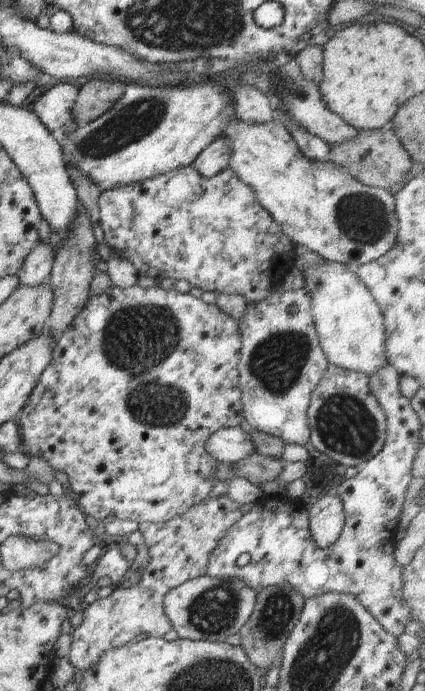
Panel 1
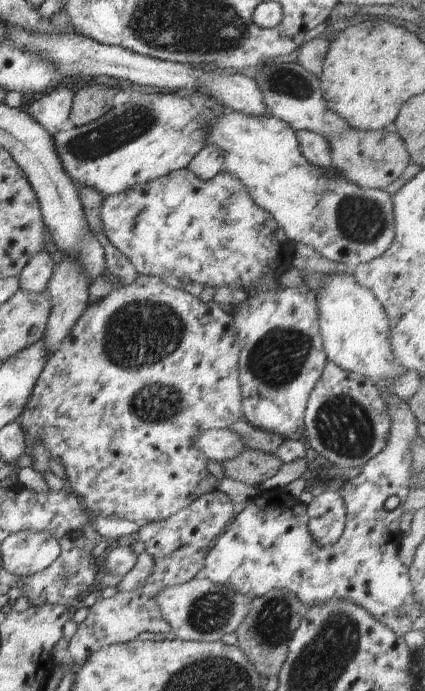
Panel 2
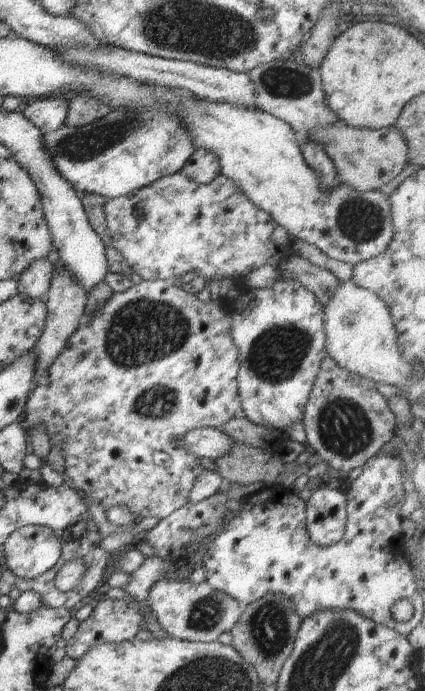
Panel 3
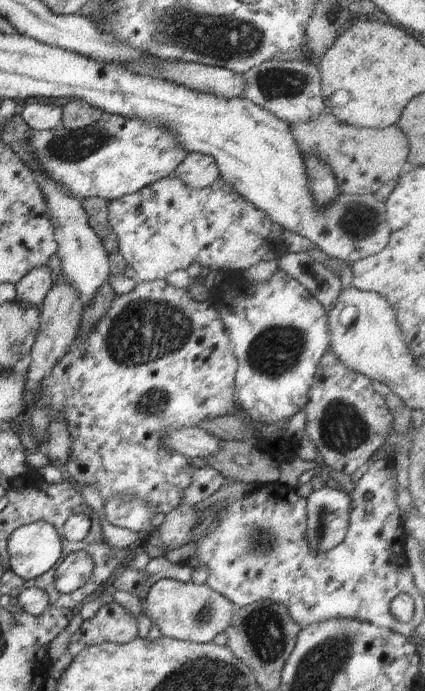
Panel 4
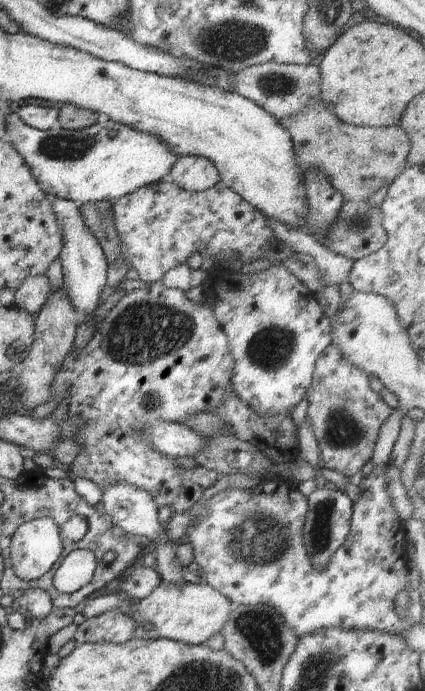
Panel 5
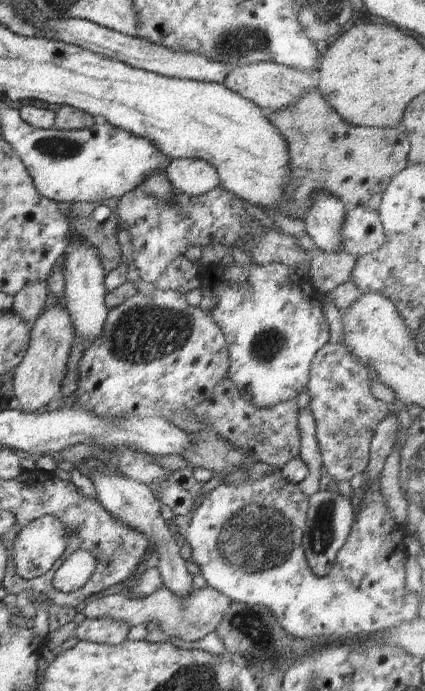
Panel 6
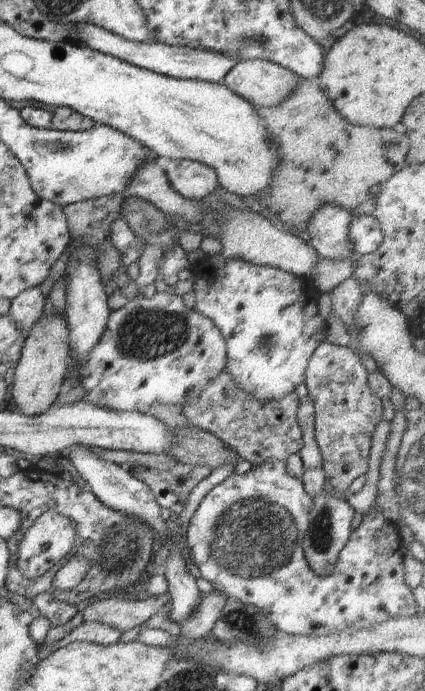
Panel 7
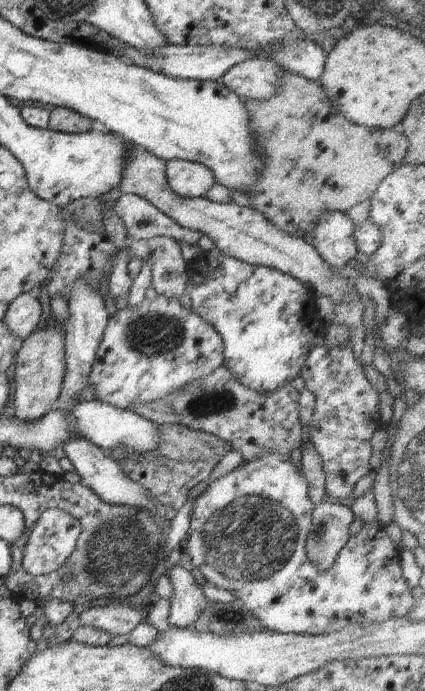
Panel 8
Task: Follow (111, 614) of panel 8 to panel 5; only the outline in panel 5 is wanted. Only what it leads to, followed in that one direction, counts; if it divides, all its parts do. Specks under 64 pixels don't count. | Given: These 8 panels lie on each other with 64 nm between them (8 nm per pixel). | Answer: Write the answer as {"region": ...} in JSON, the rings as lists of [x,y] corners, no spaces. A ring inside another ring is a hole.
{"region":[[[161,579],[159,585],[145,599],[139,599],[135,606],[128,606],[124,595],[117,592],[92,598],[85,604],[82,613],[87,619],[91,619],[100,616],[103,612],[118,609],[138,625],[151,622],[158,630],[160,638],[164,637],[193,645],[204,645],[211,636],[221,632],[234,607],[235,604],[231,600],[228,600],[206,582],[177,585]]]}

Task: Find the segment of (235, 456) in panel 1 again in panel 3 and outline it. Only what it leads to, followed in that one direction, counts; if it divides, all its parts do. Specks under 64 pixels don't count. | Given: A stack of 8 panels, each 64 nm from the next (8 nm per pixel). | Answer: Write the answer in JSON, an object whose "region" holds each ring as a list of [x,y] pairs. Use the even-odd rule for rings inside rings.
{"region":[[[218,428],[192,429],[183,436],[184,448],[199,458],[217,461],[226,456],[236,443]]]}

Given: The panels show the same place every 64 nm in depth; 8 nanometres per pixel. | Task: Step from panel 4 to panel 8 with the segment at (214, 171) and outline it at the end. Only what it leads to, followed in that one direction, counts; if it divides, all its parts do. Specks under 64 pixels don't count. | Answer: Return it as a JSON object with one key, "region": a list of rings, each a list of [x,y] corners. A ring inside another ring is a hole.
{"region":[[[166,161],[165,173],[169,187],[189,199],[204,197],[215,183],[215,174],[207,166],[192,161]]]}

